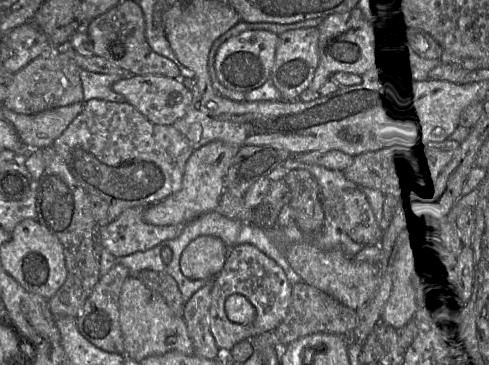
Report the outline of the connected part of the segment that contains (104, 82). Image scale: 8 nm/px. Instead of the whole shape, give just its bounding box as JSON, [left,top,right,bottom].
[80,70,126,103]

